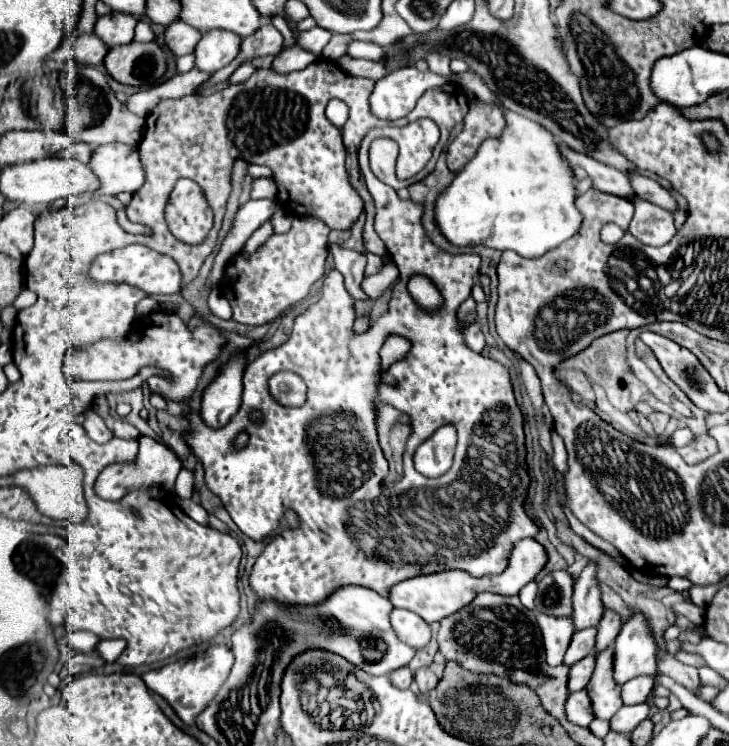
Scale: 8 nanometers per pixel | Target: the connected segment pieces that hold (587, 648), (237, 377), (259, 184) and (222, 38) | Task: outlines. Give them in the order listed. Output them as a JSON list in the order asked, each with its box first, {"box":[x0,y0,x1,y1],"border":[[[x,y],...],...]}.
[{"box":[564,628,596,666],"border":[[[584,628],[584,630],[574,634],[570,648],[564,656],[564,664],[572,666],[578,660],[582,660],[584,656],[594,654],[594,652],[596,652],[596,628]]]},{"box":[202,356,244,428],"border":[[[244,356],[226,364],[216,380],[206,388],[202,396],[202,422],[208,428],[222,428],[238,412],[242,398],[242,374]]]},{"box":[252,178,276,198],"border":[[[256,178],[252,184],[252,198],[276,198],[276,182],[272,178]]]},{"box":[196,30,242,72],"border":[[[210,30],[198,42],[196,54],[196,68],[206,72],[216,72],[228,66],[240,52],[242,38],[228,30]]]}]

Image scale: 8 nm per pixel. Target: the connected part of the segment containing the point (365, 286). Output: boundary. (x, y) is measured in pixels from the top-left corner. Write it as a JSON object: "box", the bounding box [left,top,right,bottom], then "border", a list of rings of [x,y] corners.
{"box":[362,260,398,298],"border":[[[388,260],[378,274],[366,276],[366,278],[362,280],[362,290],[364,290],[364,294],[370,296],[370,298],[380,298],[382,292],[384,292],[396,278],[398,278],[398,268],[396,268],[396,264],[394,264],[392,260]]]}

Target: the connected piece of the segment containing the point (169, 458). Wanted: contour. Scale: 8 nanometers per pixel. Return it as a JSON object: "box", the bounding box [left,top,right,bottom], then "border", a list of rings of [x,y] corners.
{"box":[94,436,182,501],"border":[[[140,436],[139,450],[135,462],[106,467],[98,476],[94,489],[101,498],[109,501],[118,501],[122,496],[126,496],[130,490],[142,488],[142,486],[162,486],[162,488],[172,492],[180,468],[182,468],[182,462],[178,460],[178,456],[170,448],[166,448],[164,444],[156,442],[151,437]]]}

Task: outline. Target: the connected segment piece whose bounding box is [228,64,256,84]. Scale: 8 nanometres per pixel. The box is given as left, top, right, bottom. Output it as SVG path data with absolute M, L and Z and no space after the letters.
M242 64L230 78L228 78L228 84L240 84L240 82L244 82L244 80L248 80L250 78L250 74L254 72L256 68L252 66L252 64Z

